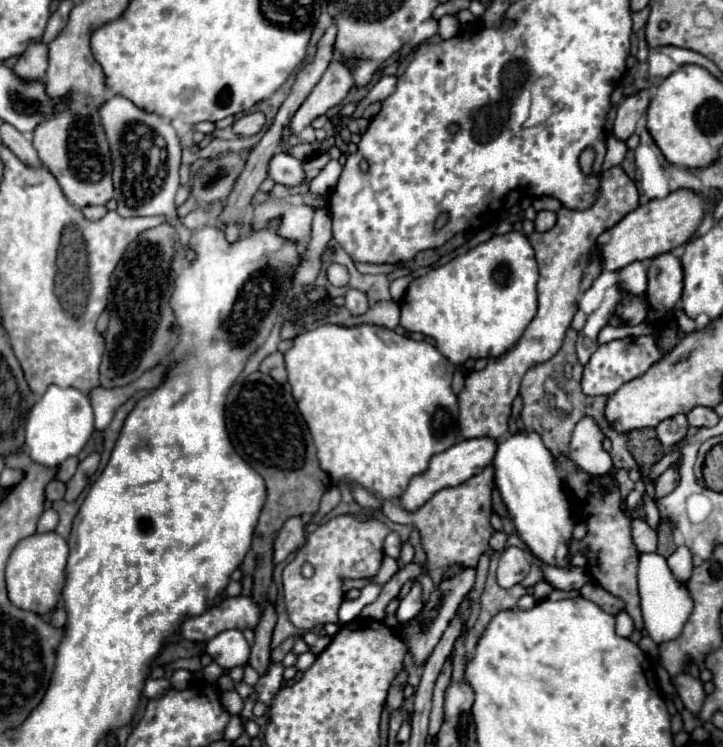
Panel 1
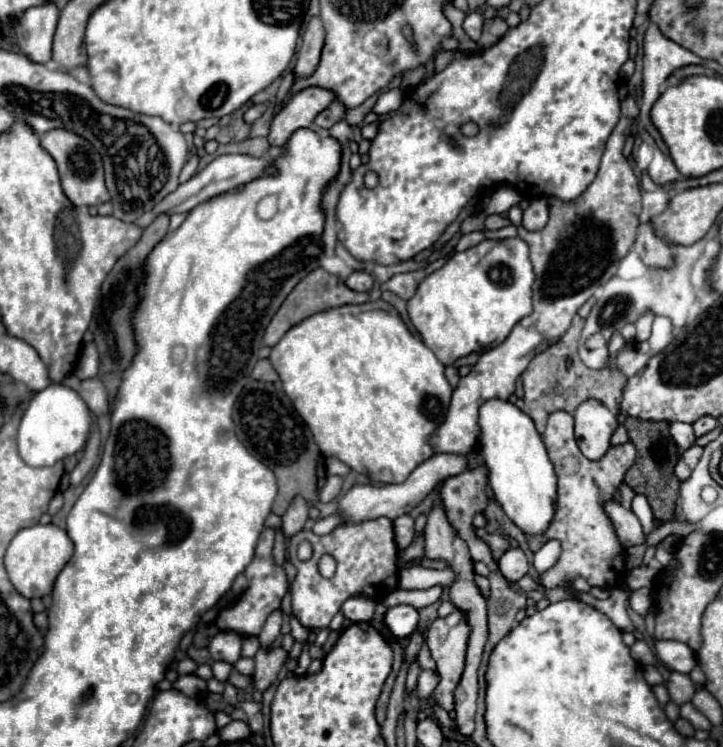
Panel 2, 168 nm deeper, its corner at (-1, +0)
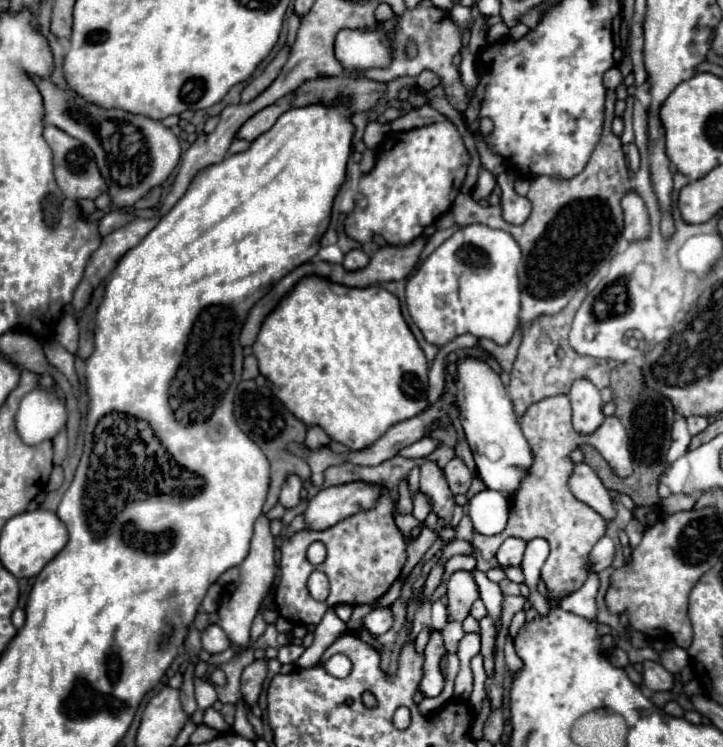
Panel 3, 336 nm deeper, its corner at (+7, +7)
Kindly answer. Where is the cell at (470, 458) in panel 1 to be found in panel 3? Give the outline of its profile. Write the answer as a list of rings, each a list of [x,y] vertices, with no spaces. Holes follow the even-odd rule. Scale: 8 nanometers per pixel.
[[[362,481],[322,489],[308,501],[308,507],[304,511],[306,529],[324,531],[344,517],[350,517],[364,509],[372,509],[380,493],[382,491],[378,485]]]

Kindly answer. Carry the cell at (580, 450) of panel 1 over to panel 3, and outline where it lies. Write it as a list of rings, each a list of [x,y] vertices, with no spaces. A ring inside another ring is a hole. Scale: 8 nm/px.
[[[576,379],[568,397],[572,403],[574,429],[582,433],[594,431],[604,419],[604,403],[600,399],[600,391],[596,389],[596,385],[590,379]]]

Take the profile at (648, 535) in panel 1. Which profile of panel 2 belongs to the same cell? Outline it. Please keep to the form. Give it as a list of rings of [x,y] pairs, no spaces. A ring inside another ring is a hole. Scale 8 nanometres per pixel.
[[[614,500],[612,502],[606,502],[604,504],[604,510],[610,516],[610,520],[612,520],[614,528],[616,528],[618,540],[622,542],[624,548],[640,546],[640,544],[646,542],[646,534],[642,530],[642,524],[640,524],[640,520],[636,518],[636,514],[632,510],[622,508]]]

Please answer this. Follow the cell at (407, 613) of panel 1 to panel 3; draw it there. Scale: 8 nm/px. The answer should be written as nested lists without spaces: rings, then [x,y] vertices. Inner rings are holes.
[[[376,607],[372,609],[364,619],[362,619],[362,627],[370,633],[370,635],[382,635],[386,633],[394,623],[392,611],[386,607]]]

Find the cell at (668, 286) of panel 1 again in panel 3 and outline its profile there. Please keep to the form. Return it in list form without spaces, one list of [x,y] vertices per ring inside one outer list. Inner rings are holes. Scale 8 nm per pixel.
[[[628,191],[620,203],[622,203],[622,211],[624,211],[624,237],[628,241],[648,237],[648,233],[650,233],[648,211],[646,211],[646,205],[640,199],[640,195],[636,195],[636,191]]]

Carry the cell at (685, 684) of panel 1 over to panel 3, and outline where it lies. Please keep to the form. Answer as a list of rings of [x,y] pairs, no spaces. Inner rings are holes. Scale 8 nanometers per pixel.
[[[644,661],[642,663],[642,685],[650,691],[670,691],[674,683],[674,675],[668,673],[660,663],[656,661]]]

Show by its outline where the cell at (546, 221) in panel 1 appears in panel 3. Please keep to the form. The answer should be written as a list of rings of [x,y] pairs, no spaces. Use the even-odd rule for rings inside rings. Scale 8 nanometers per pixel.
[[[500,173],[496,177],[500,189],[502,189],[502,219],[506,223],[512,223],[512,225],[518,225],[518,223],[524,223],[528,217],[530,217],[530,201],[526,197],[520,197],[516,191],[514,191],[514,175],[510,173]]]

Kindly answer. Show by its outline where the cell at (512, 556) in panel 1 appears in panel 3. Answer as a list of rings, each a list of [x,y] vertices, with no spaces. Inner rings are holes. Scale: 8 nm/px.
[[[508,537],[502,547],[496,553],[496,559],[500,561],[502,567],[510,567],[510,565],[520,565],[522,557],[524,557],[524,549],[526,549],[526,541],[518,539],[518,537]]]

